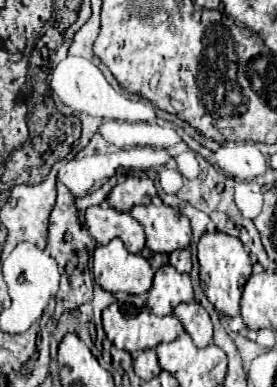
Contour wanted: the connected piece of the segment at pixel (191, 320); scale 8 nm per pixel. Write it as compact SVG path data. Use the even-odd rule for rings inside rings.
M192 301L192 303L180 303L174 309L174 315L180 319L180 323L184 325L186 333L192 337L196 347L206 347L212 343L212 323L210 323L210 315L206 313L206 309Z

